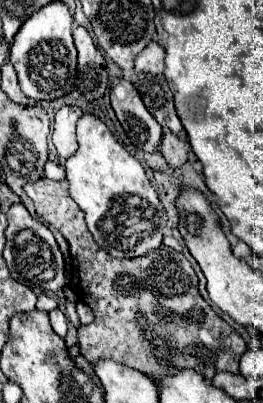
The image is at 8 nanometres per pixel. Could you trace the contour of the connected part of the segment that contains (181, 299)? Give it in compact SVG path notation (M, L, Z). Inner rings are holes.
M39 178L37 182L27 184L27 196L33 200L37 214L47 224L57 228L69 242L69 252L73 260L73 274L71 274L69 286L73 292L77 292L79 300L85 302L95 314L95 320L89 326L83 326L77 330L81 354L91 364L97 358L111 358L155 380L159 380L159 376L165 376L167 372L181 370L181 368L191 368L199 372L205 380L211 380L213 374L219 370L227 370L233 374L239 372L239 360L247 350L247 344L201 298L197 290L197 276L183 254L161 246L157 250L151 250L147 256L141 256L135 260L117 260L109 256L103 248L97 248L91 232L87 230L83 212L79 212L79 206L71 200L67 192L67 180L53 182L49 178Z

